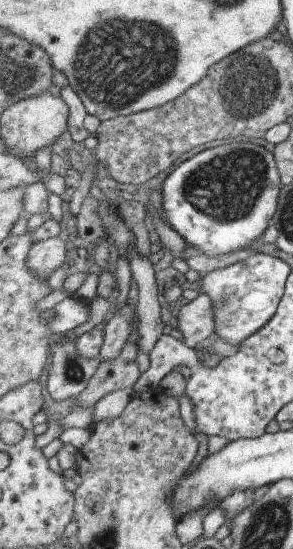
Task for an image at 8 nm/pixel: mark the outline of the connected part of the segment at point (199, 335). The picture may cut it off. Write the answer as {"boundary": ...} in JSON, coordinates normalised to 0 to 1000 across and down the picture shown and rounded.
{"boundary":[[[686,532],[672,545],[628,556],[597,576],[597,592],[625,607],[628,623],[669,636],[676,627],[703,623],[737,601],[734,561],[724,541]]]}

